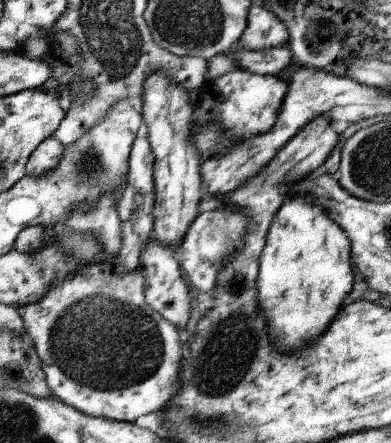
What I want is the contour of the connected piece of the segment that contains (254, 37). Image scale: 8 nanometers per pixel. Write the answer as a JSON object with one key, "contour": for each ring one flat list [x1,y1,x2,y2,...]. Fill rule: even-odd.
{"contour":[[252,4,247,28,232,50,248,48,251,51,262,51,284,47,288,46,289,38,287,25,271,9]]}

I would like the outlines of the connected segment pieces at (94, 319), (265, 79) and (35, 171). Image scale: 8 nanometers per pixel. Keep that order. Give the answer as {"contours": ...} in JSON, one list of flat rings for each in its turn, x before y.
{"contours":[[[114,256,108,260,92,260,69,276,52,287,38,303,17,310,26,324,26,336,39,353,54,397,88,416,127,423,163,410,183,386,180,380,182,346,175,325,147,303,143,273,140,270,127,273]],[[236,69,228,74,203,83,198,89,199,102,195,108,195,124,216,121,227,134,227,142,245,140,273,130,280,120,280,112,288,96,288,84,281,77,259,75,246,69]],[[55,136,44,140,39,144,38,150,31,155,27,162,27,175,31,177,41,177,47,172,54,171,63,160,66,146]]]}

